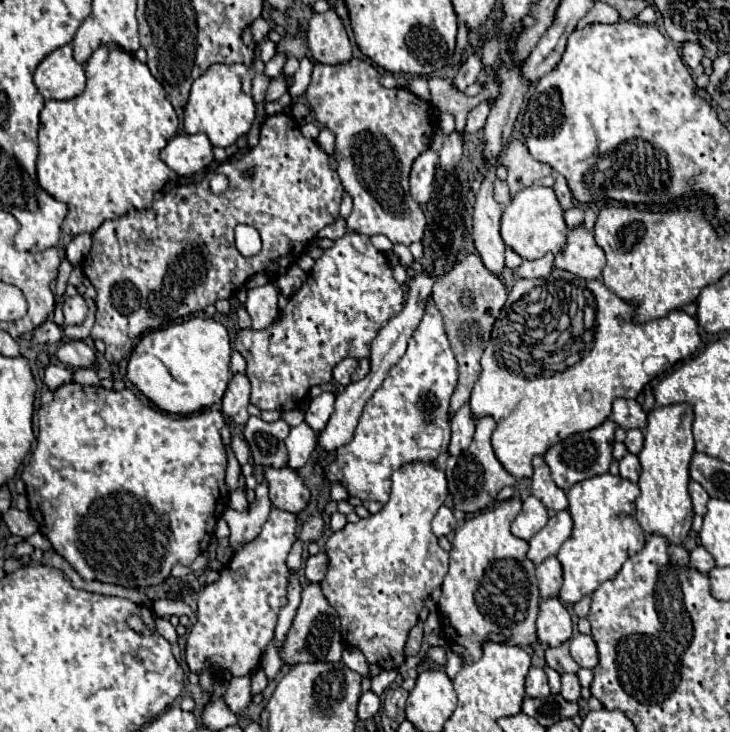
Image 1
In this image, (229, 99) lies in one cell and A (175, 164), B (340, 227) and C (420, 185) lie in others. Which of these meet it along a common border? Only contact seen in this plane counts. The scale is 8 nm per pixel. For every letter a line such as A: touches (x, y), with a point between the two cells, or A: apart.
A: touches (204, 133)
B: apart
C: apart

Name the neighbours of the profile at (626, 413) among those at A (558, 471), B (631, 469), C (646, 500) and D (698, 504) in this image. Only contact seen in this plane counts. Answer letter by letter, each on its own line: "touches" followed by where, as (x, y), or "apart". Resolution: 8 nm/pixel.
A: touches (613, 420)
B: apart
C: touches (646, 421)
D: apart

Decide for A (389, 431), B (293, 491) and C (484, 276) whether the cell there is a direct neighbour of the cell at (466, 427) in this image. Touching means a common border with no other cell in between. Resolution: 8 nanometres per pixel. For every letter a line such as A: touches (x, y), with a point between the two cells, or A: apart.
A: touches (450, 434)
B: apart
C: touches (459, 409)

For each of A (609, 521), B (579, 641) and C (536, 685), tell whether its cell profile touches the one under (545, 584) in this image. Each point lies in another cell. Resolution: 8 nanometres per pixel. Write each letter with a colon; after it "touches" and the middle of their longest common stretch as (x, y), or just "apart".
A: touches (562, 574)
B: apart
C: apart

